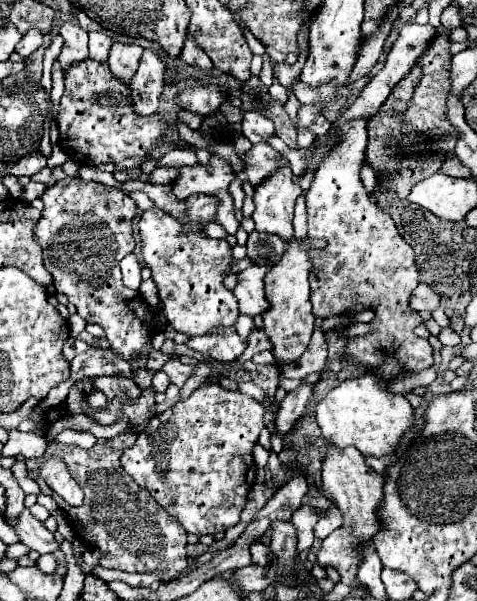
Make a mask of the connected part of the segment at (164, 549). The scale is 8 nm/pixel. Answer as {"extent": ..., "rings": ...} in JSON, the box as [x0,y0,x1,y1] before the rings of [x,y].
{"extent":[27,433,189,581],"rings":[[[121,433],[115,439],[99,439],[93,449],[81,449],[77,445],[49,445],[43,457],[27,461],[27,469],[38,480],[37,469],[45,459],[63,459],[71,471],[71,477],[87,493],[83,505],[75,509],[54,492],[54,499],[59,508],[67,513],[77,539],[89,547],[97,547],[101,551],[99,563],[107,569],[129,573],[161,571],[161,581],[167,581],[167,573],[179,575],[189,567],[185,553],[187,531],[175,517],[165,513],[155,499],[151,499],[147,489],[135,485],[135,481],[131,481],[131,477],[123,471],[119,457],[133,443],[133,433]]]}

